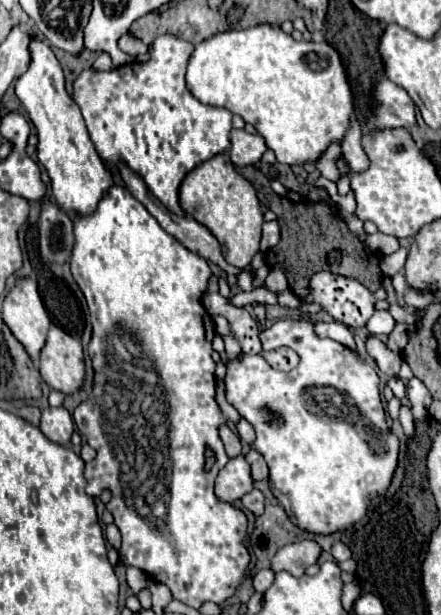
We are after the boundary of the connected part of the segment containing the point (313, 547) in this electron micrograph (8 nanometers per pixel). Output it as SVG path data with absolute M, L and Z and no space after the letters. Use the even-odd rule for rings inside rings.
M298 541L298 543L292 543L292 545L286 545L282 547L274 559L272 559L272 565L270 569L274 573L278 571L288 571L292 575L304 575L306 567L308 565L314 565L318 561L318 555L320 555L322 547L316 543L316 541Z

